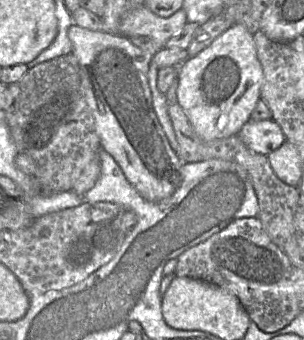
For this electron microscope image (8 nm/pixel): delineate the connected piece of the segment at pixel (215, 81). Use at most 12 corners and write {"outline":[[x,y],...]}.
{"outline":[[235,23],[179,66],[178,104],[205,141],[237,135],[264,74]]}

